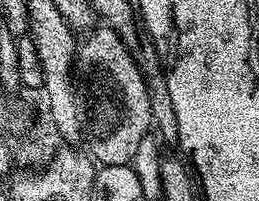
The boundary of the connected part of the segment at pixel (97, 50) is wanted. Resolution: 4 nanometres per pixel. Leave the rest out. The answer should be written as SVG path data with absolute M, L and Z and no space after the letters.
M109 29L102 31L91 30L87 39L77 44L74 48L73 70L82 76L77 76L76 95L80 102L77 104L78 123L82 127L81 142L86 142L85 154L95 164L107 167L108 165L120 165L130 163L134 152L137 151L140 141L147 138L152 127L152 116L150 113L150 98L144 77L140 73L134 58L128 53L128 49L120 40L116 32Z

